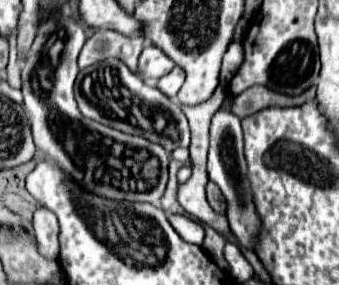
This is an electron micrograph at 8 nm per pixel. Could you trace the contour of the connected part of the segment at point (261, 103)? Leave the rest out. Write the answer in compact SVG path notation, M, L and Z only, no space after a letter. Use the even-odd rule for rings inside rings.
M257 86L257 88L247 88L239 96L235 96L231 100L229 112L239 116L239 118L245 118L245 116L253 116L269 106L279 106L279 108L299 106L299 104L309 102L313 96L315 96L315 88L309 88L309 92L303 92L301 96L293 98L293 96L281 96L277 92L269 92L267 88Z

